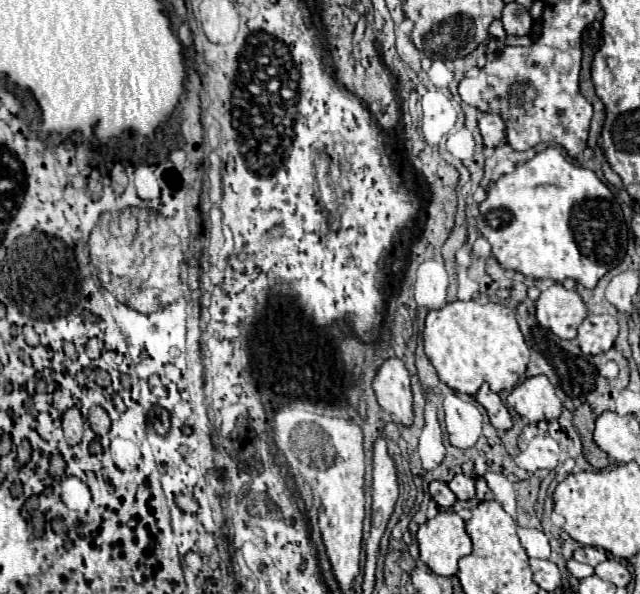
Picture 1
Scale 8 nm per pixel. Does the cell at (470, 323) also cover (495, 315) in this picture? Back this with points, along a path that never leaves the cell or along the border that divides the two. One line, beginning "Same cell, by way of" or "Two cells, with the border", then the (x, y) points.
Same cell, by way of (479, 322)

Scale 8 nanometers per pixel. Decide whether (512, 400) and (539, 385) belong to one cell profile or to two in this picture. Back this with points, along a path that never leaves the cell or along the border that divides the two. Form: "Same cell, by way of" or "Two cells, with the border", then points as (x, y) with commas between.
Same cell, by way of (514, 398)

